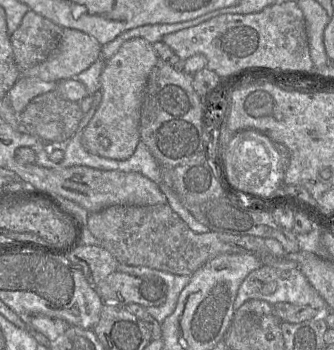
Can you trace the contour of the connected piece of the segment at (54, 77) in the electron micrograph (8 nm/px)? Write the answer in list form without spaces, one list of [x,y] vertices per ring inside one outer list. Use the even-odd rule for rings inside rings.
[[[64,28],[59,46],[46,60],[21,71],[25,77],[48,82],[73,79],[101,58],[102,45],[88,34]]]

